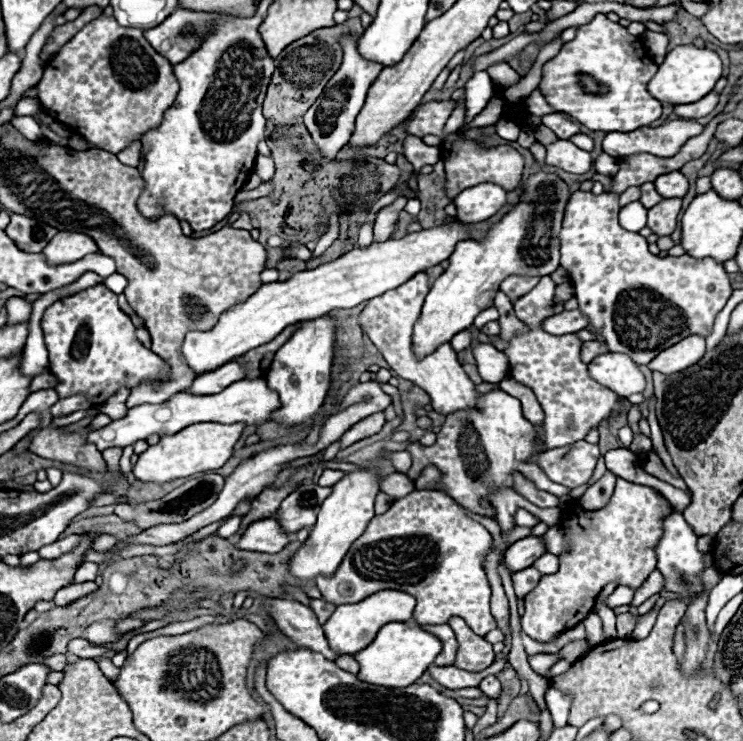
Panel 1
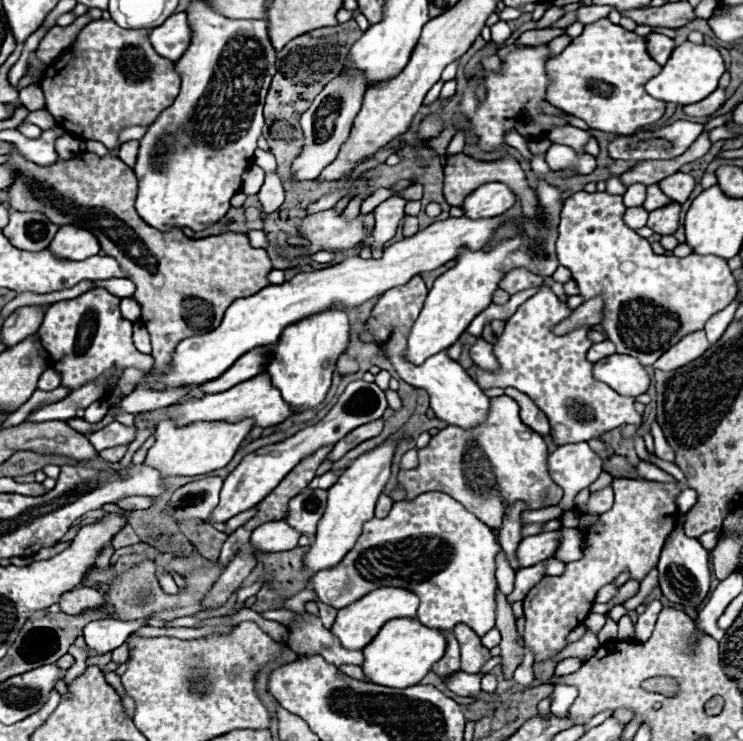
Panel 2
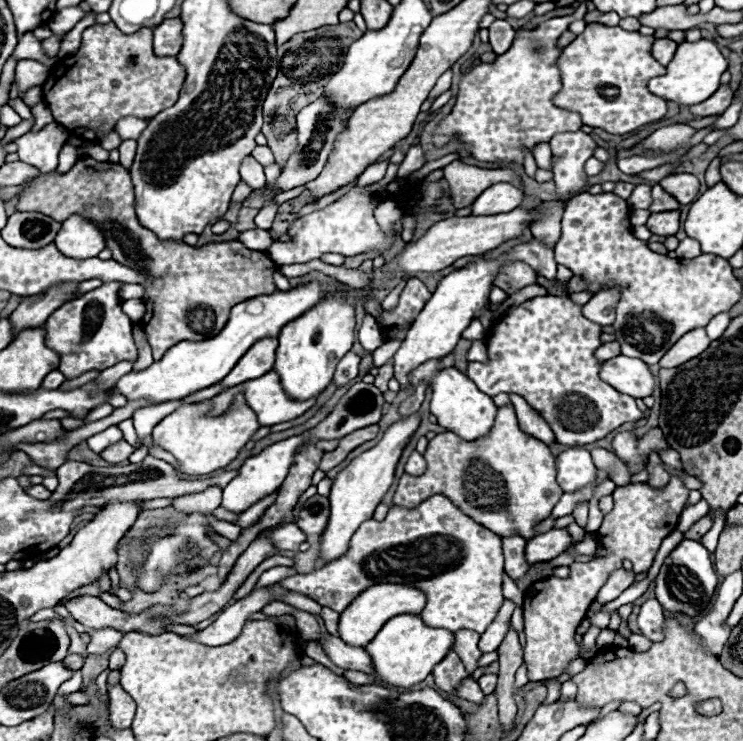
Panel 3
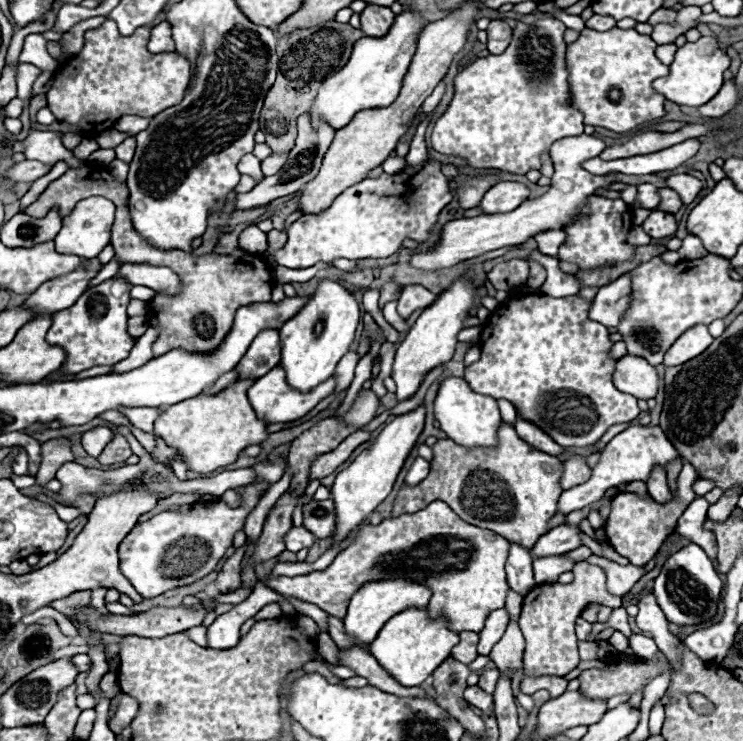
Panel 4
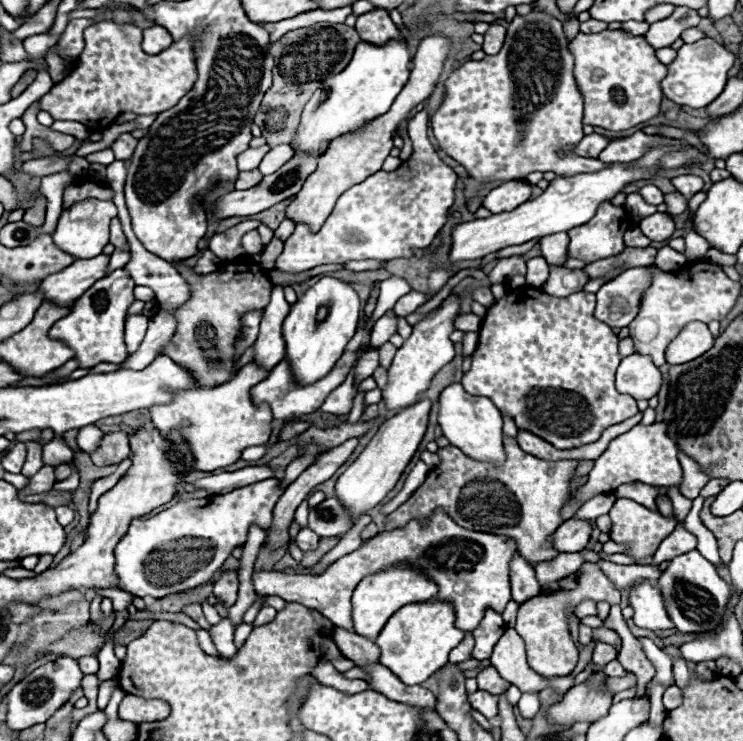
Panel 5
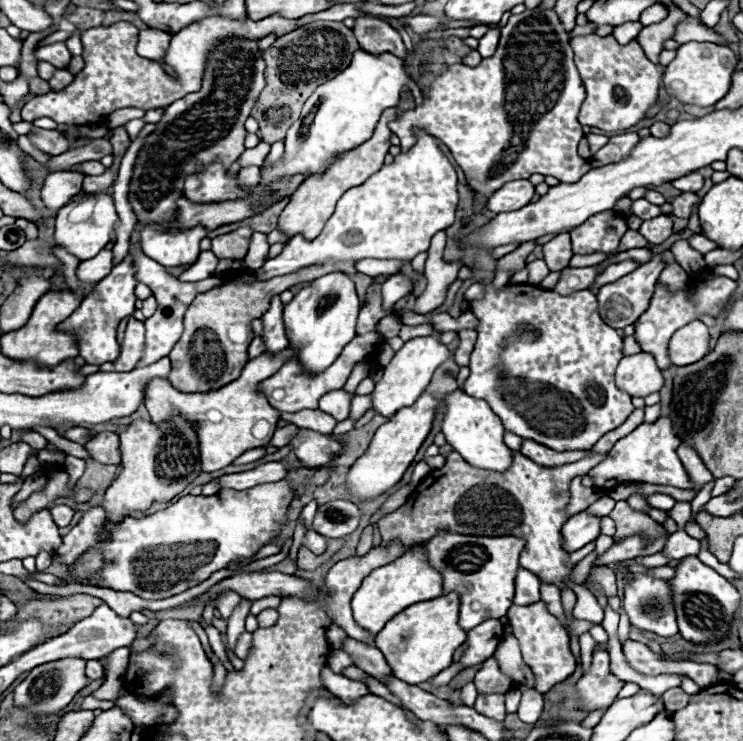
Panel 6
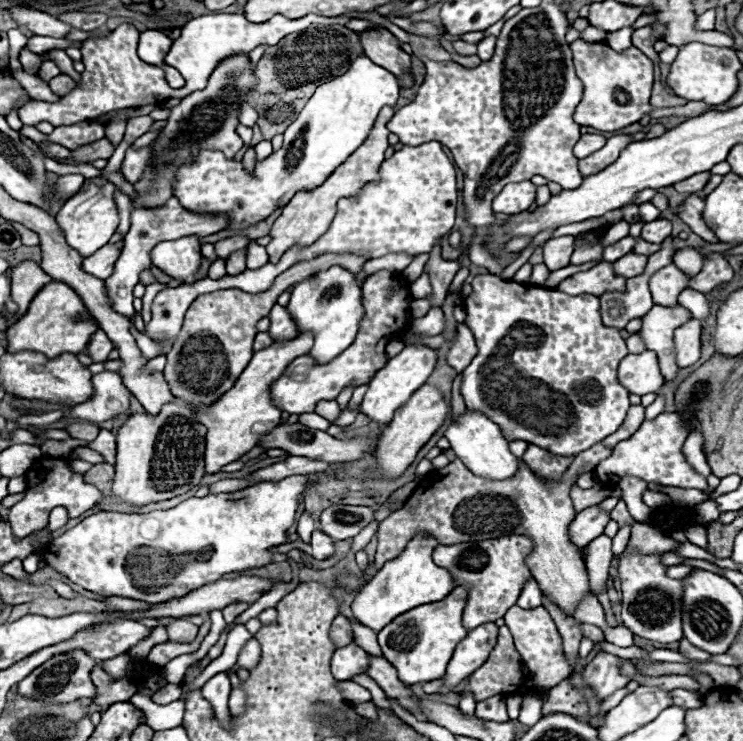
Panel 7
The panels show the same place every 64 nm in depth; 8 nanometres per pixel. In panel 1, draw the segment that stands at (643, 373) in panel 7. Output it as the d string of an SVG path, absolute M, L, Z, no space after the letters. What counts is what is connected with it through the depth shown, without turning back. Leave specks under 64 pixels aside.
M618 352L596 356L588 364L588 372L590 378L608 386L612 392L616 392L622 398L640 394L646 388L646 378L640 372L638 364L632 358Z

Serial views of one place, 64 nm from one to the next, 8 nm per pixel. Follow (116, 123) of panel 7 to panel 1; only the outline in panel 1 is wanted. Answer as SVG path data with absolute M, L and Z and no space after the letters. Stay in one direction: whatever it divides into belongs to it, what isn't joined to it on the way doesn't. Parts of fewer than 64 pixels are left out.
M140 140L138 142L132 142L132 146L124 148L120 154L118 154L118 160L126 166L132 166L136 168L138 162L140 162Z

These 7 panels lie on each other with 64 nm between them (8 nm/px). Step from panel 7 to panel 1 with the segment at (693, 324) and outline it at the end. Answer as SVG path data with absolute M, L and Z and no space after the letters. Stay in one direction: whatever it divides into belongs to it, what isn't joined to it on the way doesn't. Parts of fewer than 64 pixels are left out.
M688 336L678 344L662 350L650 364L650 370L658 370L662 374L676 374L692 364L696 364L706 352L706 342L702 336Z

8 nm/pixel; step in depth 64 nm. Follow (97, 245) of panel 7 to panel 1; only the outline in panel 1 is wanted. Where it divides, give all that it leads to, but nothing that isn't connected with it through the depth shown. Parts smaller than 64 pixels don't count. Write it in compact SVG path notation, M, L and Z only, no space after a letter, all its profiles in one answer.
M68 230L58 232L44 248L44 254L52 266L76 262L86 254L94 254L94 252L98 252L98 246L92 238L88 238L86 234L76 234Z

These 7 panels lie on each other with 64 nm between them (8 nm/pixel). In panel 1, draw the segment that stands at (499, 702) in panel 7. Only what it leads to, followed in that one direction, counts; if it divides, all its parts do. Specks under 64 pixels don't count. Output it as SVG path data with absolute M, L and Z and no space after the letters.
M506 658L504 660L498 660L494 662L490 668L482 670L480 674L468 674L466 670L458 670L454 666L446 666L446 668L438 668L438 666L430 666L428 672L432 674L434 680L438 680L444 688L450 688L450 690L462 690L462 688L476 688L482 678L486 678L488 674L496 674L502 670Z

